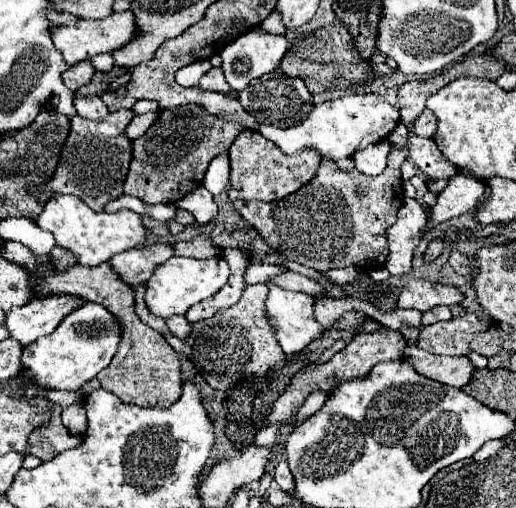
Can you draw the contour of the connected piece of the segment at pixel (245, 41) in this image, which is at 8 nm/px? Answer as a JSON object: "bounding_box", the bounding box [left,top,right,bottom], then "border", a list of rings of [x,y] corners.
{"bounding_box":[220,28,286,94],"border":[[[252,28],[246,34],[242,34],[240,38],[236,38],[234,42],[230,42],[220,52],[220,56],[222,56],[222,70],[224,70],[224,76],[226,76],[226,82],[230,84],[230,94],[238,94],[240,90],[248,88],[248,84],[254,78],[260,78],[262,74],[272,72],[280,64],[284,54],[286,54],[286,38],[284,36],[266,34],[266,32],[258,30],[258,28]]]}

